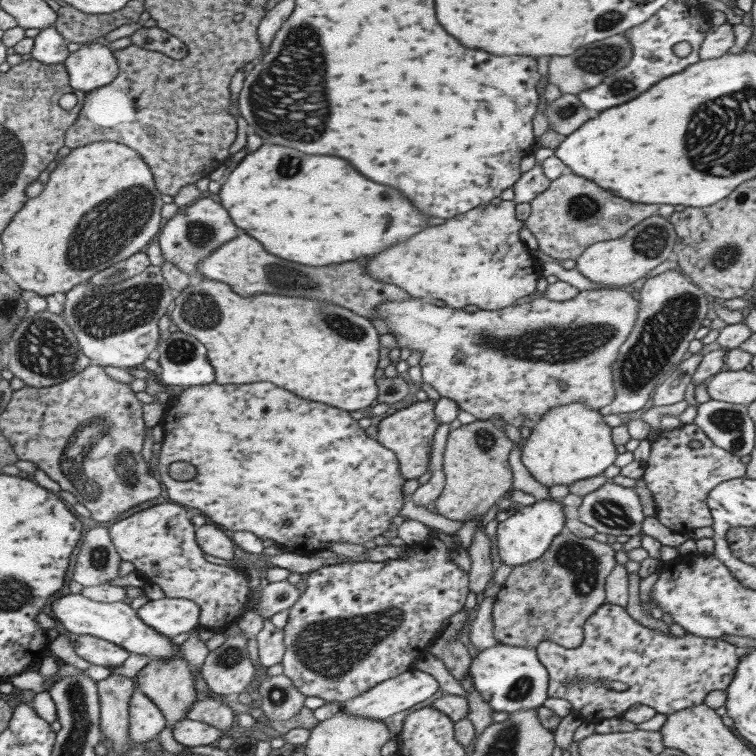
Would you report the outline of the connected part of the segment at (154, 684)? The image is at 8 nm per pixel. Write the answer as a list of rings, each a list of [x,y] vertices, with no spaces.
[[[179,653],[173,658],[151,658],[133,678],[139,690],[162,712],[165,727],[172,726],[186,718],[191,705],[198,700],[194,687],[194,676],[187,666],[187,661]]]

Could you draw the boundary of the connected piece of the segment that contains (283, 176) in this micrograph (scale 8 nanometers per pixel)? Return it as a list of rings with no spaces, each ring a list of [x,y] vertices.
[[[262,144],[261,148],[247,154],[229,172],[229,176],[225,178],[220,186],[217,196],[219,196],[219,204],[229,212],[229,218],[233,220],[233,224],[237,228],[245,230],[245,234],[251,234],[251,238],[255,238],[263,246],[265,252],[277,254],[283,260],[291,260],[291,262],[297,262],[297,264],[303,264],[303,266],[327,266],[327,264],[337,264],[337,262],[355,261],[355,258],[361,258],[361,256],[375,256],[388,246],[396,244],[396,242],[403,242],[412,234],[417,234],[420,230],[428,227],[427,219],[429,216],[411,206],[411,202],[407,202],[407,198],[403,198],[395,188],[375,184],[375,182],[363,178],[361,174],[357,174],[353,170],[353,166],[347,166],[347,172],[345,172],[345,160],[333,158],[333,156],[307,156],[307,154],[301,154],[297,150],[283,148],[283,146],[271,146],[271,144]]]

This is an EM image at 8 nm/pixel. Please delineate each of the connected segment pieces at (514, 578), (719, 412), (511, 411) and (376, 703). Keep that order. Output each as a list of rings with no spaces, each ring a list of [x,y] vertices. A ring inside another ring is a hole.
[[[563,530],[553,538],[539,559],[511,569],[500,591],[494,596],[491,612],[493,638],[507,646],[536,648],[544,640],[558,643],[563,648],[574,649],[579,646],[582,641],[582,626],[596,608],[604,603],[605,579],[616,564],[615,552],[607,544],[601,544],[592,538],[579,538]]]
[[[709,399],[696,407],[697,412],[692,423],[698,426],[715,446],[738,457],[750,454],[754,447],[755,425],[749,418],[745,404],[731,404]]]
[[[605,287],[578,291],[573,298],[563,302],[541,296],[516,306],[474,312],[439,307],[430,300],[388,300],[376,306],[371,322],[379,334],[391,333],[399,350],[407,348],[411,352],[421,352],[418,364],[422,382],[431,385],[440,397],[456,402],[461,410],[469,412],[476,420],[499,416],[517,429],[521,426],[531,429],[550,408],[568,402],[582,402],[593,410],[599,410],[612,401],[610,364],[616,359],[620,344],[631,332],[637,311],[638,302],[630,289]]]
[[[415,668],[408,669],[395,678],[388,678],[383,682],[378,682],[373,688],[366,690],[363,694],[358,694],[350,701],[346,701],[345,704],[342,704],[341,711],[346,712],[346,714],[352,714],[352,716],[383,720],[386,716],[397,714],[401,710],[407,710],[407,708],[423,702],[436,690],[439,690],[439,686],[434,677]]]

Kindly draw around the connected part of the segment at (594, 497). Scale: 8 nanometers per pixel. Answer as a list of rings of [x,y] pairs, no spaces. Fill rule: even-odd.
[[[610,481],[597,488],[594,492],[589,492],[582,498],[581,505],[577,508],[577,520],[594,528],[601,534],[611,534],[611,536],[631,536],[641,532],[641,522],[643,521],[642,509],[637,494],[633,488],[623,488],[616,486]]]

